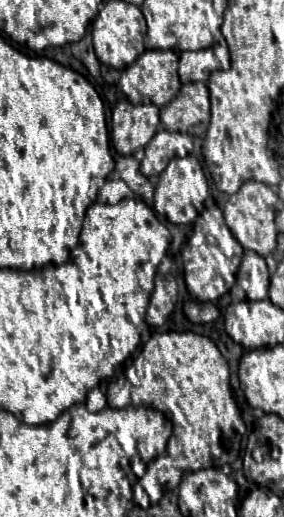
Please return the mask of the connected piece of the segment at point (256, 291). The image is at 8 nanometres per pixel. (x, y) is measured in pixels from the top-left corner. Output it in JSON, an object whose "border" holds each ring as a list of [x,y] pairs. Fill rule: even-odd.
{"border":[[[244,251],[242,265],[238,269],[236,281],[246,291],[246,297],[250,301],[266,299],[268,297],[268,267],[264,257],[260,257],[254,251]]]}

